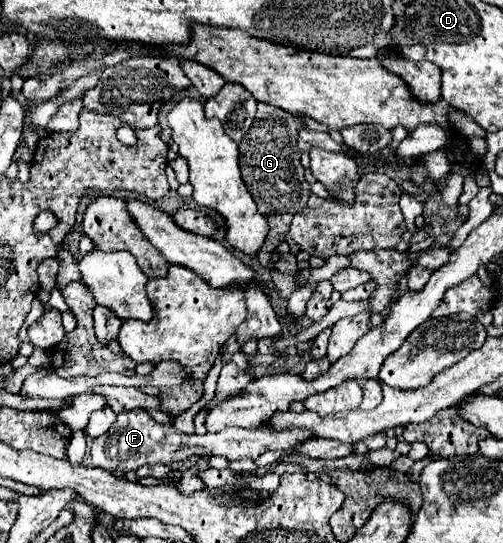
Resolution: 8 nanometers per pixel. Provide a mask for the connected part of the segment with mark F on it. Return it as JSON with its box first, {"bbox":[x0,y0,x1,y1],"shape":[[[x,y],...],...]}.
{"bbox":[92,409,314,471],"shape":[[[132,409],[118,413],[116,421],[112,423],[112,429],[104,433],[104,437],[98,437],[92,443],[102,443],[102,469],[108,471],[136,471],[142,465],[162,463],[170,465],[174,461],[190,461],[192,457],[210,457],[210,455],[222,455],[226,459],[258,459],[266,451],[280,451],[280,455],[286,455],[290,449],[296,449],[296,445],[302,445],[304,441],[312,439],[314,435],[308,429],[286,429],[277,431],[268,427],[260,427],[254,430],[230,427],[220,433],[206,433],[206,435],[184,435],[178,433],[172,425],[160,425],[156,423],[146,409]]]}

